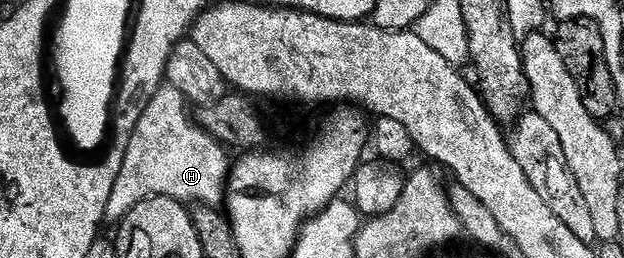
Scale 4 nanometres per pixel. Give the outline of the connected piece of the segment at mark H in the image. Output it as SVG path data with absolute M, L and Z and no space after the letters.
M170 85L161 86L157 89L157 93L153 93L153 97L145 109L145 113L141 113L141 121L137 121L137 129L133 129L133 137L129 137L129 149L125 149L125 161L121 161L121 173L117 173L117 182L113 184L113 193L109 193L109 205L107 206L108 220L113 221L115 219L114 221L121 221L138 203L146 199L156 199L158 195L176 199L177 202L184 205L207 204L218 208L224 202L227 176L233 166L232 160L230 158L227 160L227 155L229 155L228 148L224 147L222 143L217 142L209 133L205 133L205 129L200 127L198 122L193 118L192 112L190 115L187 110L189 110L187 99L178 89L173 89Z

